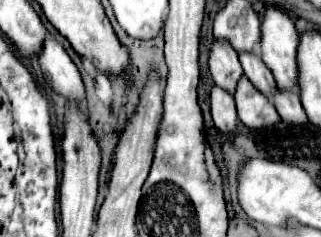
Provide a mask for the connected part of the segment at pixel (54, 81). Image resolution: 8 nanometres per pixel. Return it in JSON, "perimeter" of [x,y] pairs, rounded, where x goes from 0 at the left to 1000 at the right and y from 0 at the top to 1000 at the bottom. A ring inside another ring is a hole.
{"perimeter":[[[156,143],[137,160],[137,194],[125,211],[125,287],[137,304],[143,354],[212,430],[249,422],[262,430],[262,354],[237,270],[218,253],[199,194]]]}

